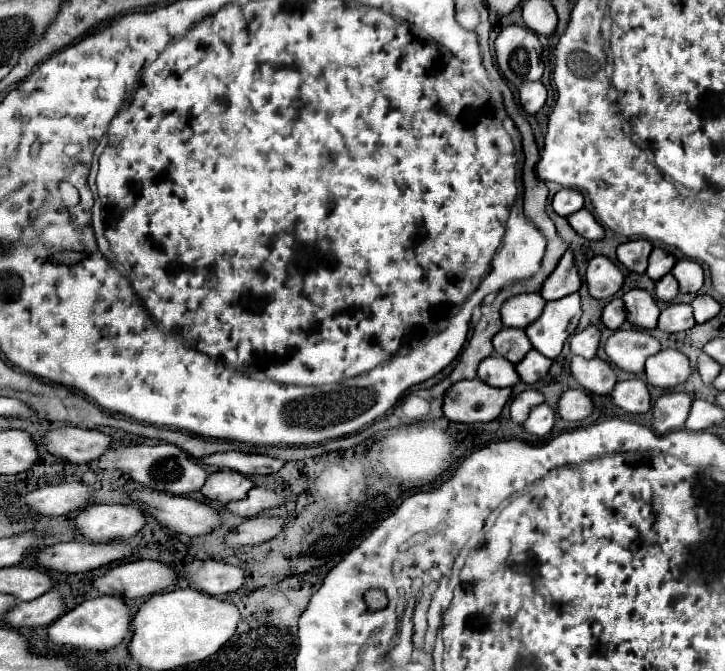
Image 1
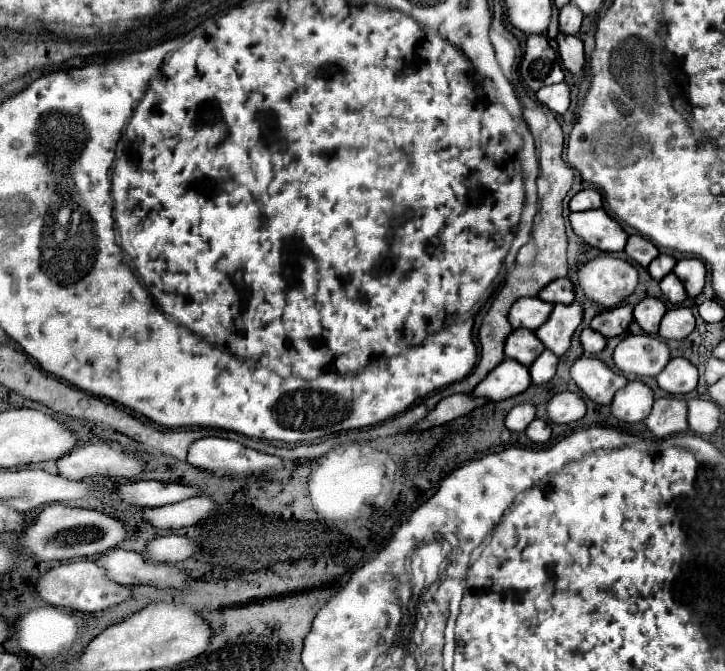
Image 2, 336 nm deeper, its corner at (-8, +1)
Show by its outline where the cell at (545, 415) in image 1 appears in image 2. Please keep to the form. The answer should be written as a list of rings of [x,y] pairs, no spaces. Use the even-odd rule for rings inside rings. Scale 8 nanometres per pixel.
[[[533,419],[533,421],[529,423],[529,427],[525,429],[525,435],[527,435],[533,443],[545,443],[545,441],[549,441],[549,437],[551,437],[551,427],[549,427],[549,423],[545,423],[543,419]]]

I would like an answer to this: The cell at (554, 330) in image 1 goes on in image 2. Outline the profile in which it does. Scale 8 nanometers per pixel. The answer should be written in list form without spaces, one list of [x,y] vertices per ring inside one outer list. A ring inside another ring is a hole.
[[[577,303],[555,305],[549,319],[535,331],[547,349],[555,355],[563,355],[569,349],[571,337],[583,319],[583,309]]]

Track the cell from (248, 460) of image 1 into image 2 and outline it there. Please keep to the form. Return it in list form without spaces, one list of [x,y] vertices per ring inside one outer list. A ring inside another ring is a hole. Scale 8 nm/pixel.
[[[205,437],[195,441],[189,447],[187,463],[219,475],[249,475],[283,467],[283,459],[277,455],[261,453],[221,437]]]

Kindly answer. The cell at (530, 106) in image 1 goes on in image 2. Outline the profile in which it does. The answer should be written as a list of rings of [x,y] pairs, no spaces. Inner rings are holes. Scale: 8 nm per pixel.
[[[557,83],[557,85],[547,85],[537,91],[539,101],[549,107],[553,113],[565,113],[571,103],[571,91],[567,83]]]

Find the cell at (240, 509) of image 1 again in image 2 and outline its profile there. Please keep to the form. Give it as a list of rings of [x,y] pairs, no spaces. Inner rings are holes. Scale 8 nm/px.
[[[201,495],[191,497],[173,505],[143,509],[143,523],[155,527],[155,529],[177,529],[199,523],[203,517],[207,517],[213,511],[215,503],[213,499]]]

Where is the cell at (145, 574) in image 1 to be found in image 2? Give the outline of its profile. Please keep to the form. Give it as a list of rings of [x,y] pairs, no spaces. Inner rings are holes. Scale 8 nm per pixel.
[[[85,559],[85,561],[69,561],[45,571],[35,583],[35,593],[49,605],[91,613],[91,611],[103,611],[107,607],[125,601],[131,595],[131,587],[115,585],[115,581],[107,581],[107,577],[103,577],[103,569],[95,567],[93,561]]]

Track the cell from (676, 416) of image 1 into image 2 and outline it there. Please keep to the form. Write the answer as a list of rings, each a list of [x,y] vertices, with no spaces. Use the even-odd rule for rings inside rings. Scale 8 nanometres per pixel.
[[[677,397],[655,399],[651,413],[645,419],[647,429],[657,437],[673,437],[687,431],[687,403]]]

